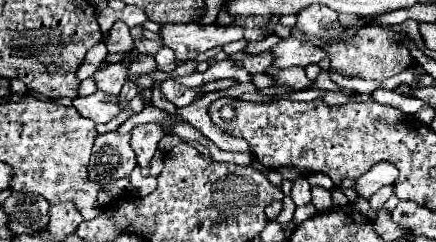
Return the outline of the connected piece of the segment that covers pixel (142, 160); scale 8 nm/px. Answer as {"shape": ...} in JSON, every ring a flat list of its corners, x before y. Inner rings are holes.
{"shape":[[157,123,137,125,131,131,131,147,139,159,139,167,149,167,151,159,157,151,157,143,163,137,163,129,159,129]]}

